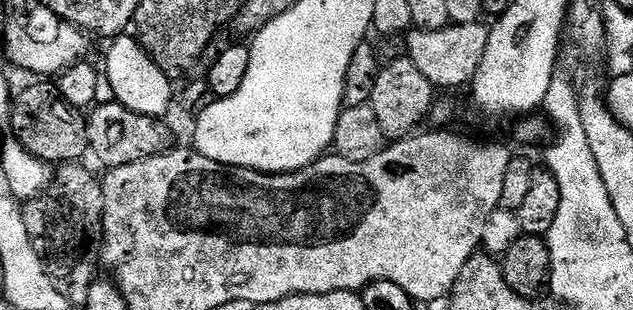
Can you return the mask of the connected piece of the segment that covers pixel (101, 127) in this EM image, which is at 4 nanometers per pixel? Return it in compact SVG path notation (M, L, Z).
M115 99L97 104L87 114L88 118L88 148L91 156L97 157L104 164L105 170L126 167L126 163L138 163L142 159L150 159L154 155L168 153L177 144L172 129L167 120L138 115Z

